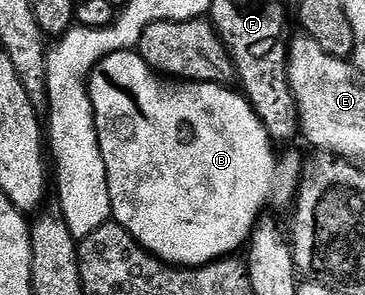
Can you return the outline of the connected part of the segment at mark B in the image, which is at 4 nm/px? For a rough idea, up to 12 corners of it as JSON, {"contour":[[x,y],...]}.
{"contour":[[136,51],[88,78],[112,217],[171,267],[229,258],[281,161],[241,92]]}

